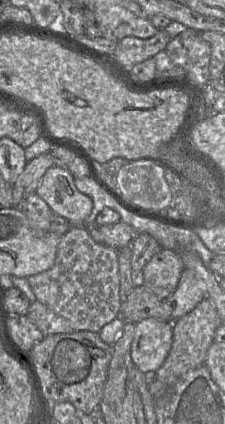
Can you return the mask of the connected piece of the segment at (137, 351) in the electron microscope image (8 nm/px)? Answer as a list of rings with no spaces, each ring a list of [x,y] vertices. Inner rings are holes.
[[[146,318],[135,324],[131,359],[138,370],[154,375],[164,364],[173,342],[173,322]]]

